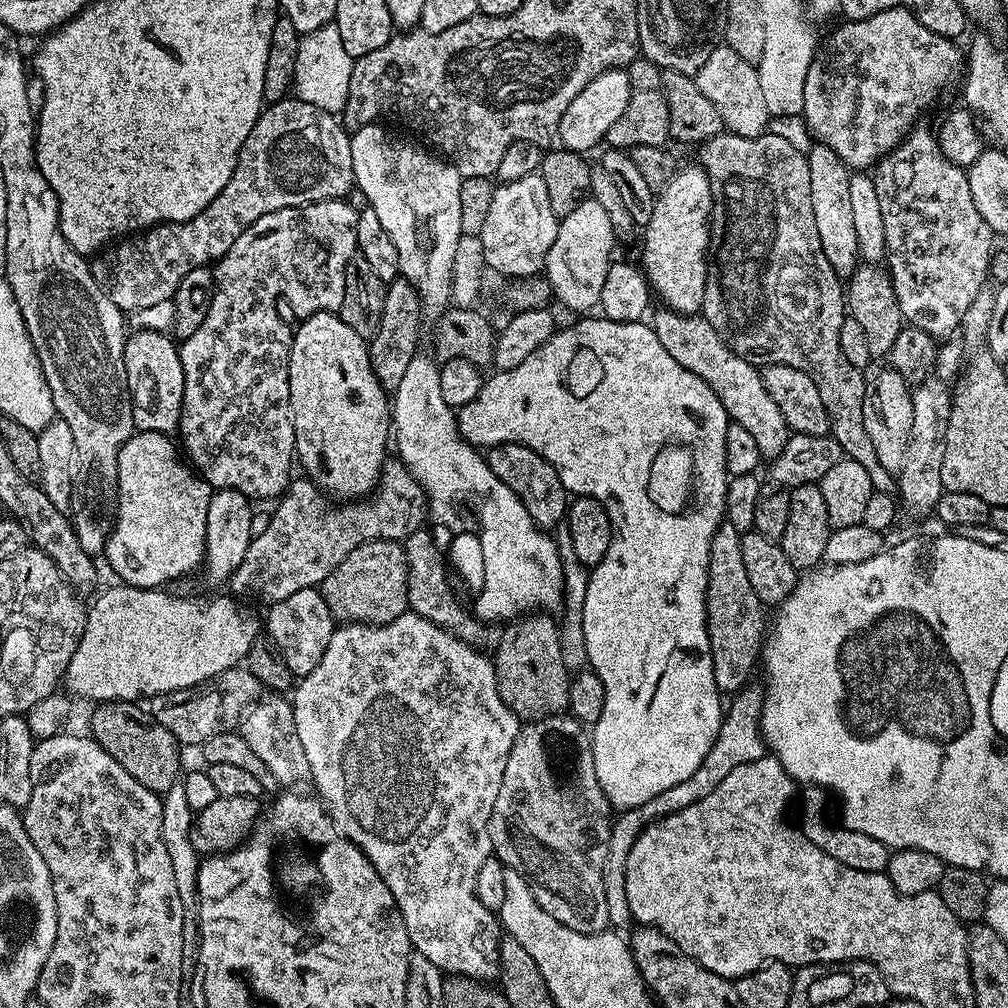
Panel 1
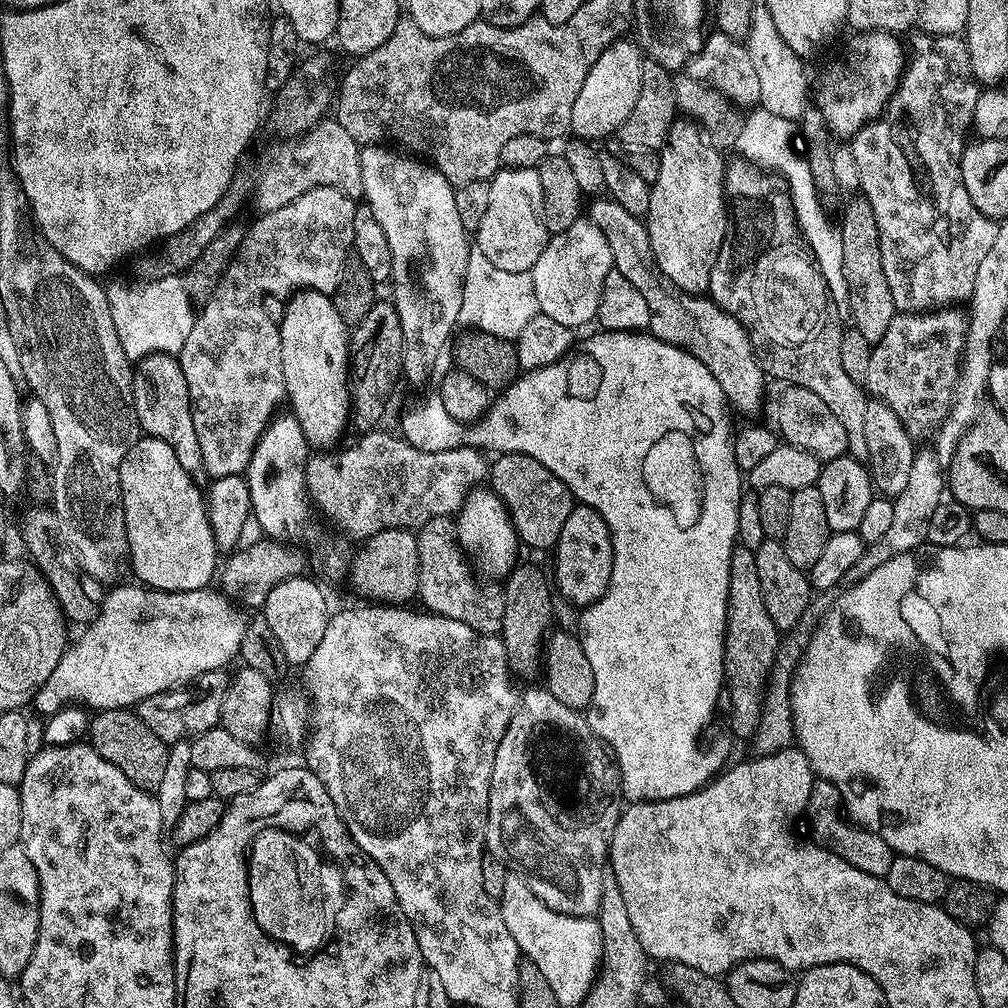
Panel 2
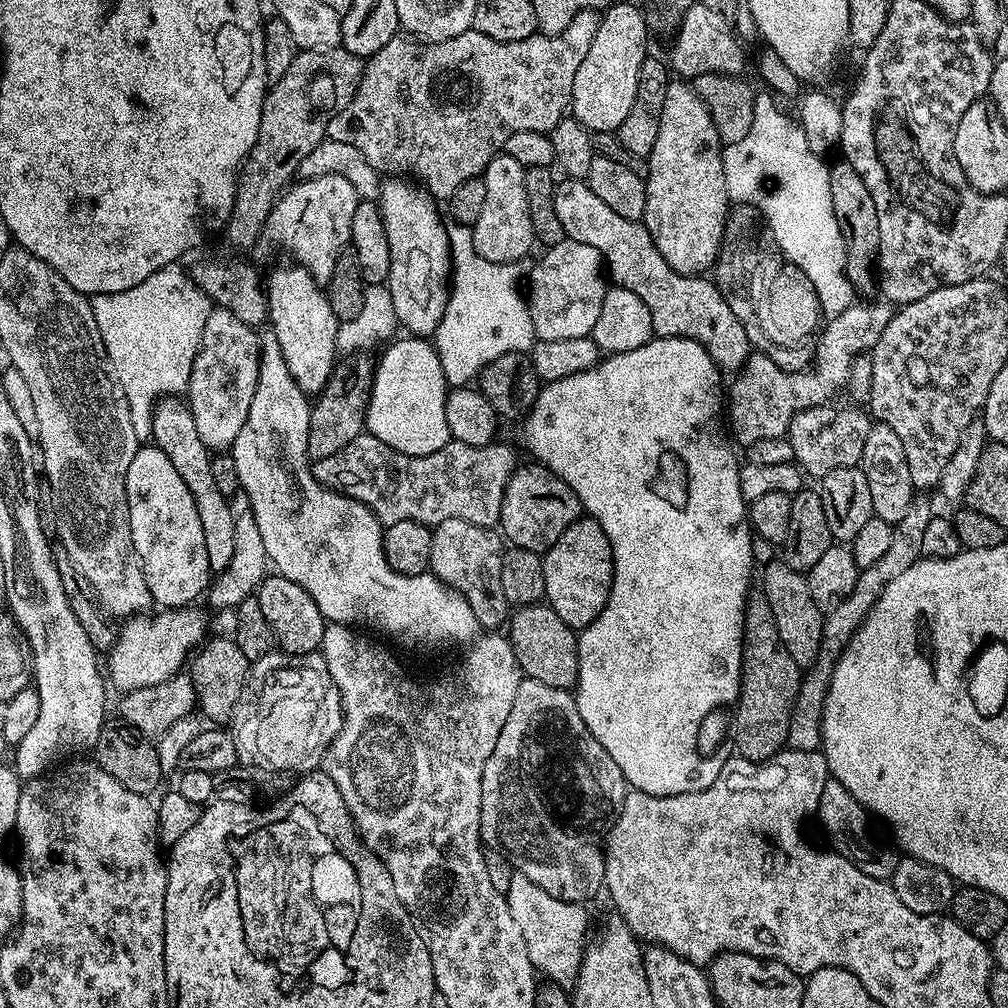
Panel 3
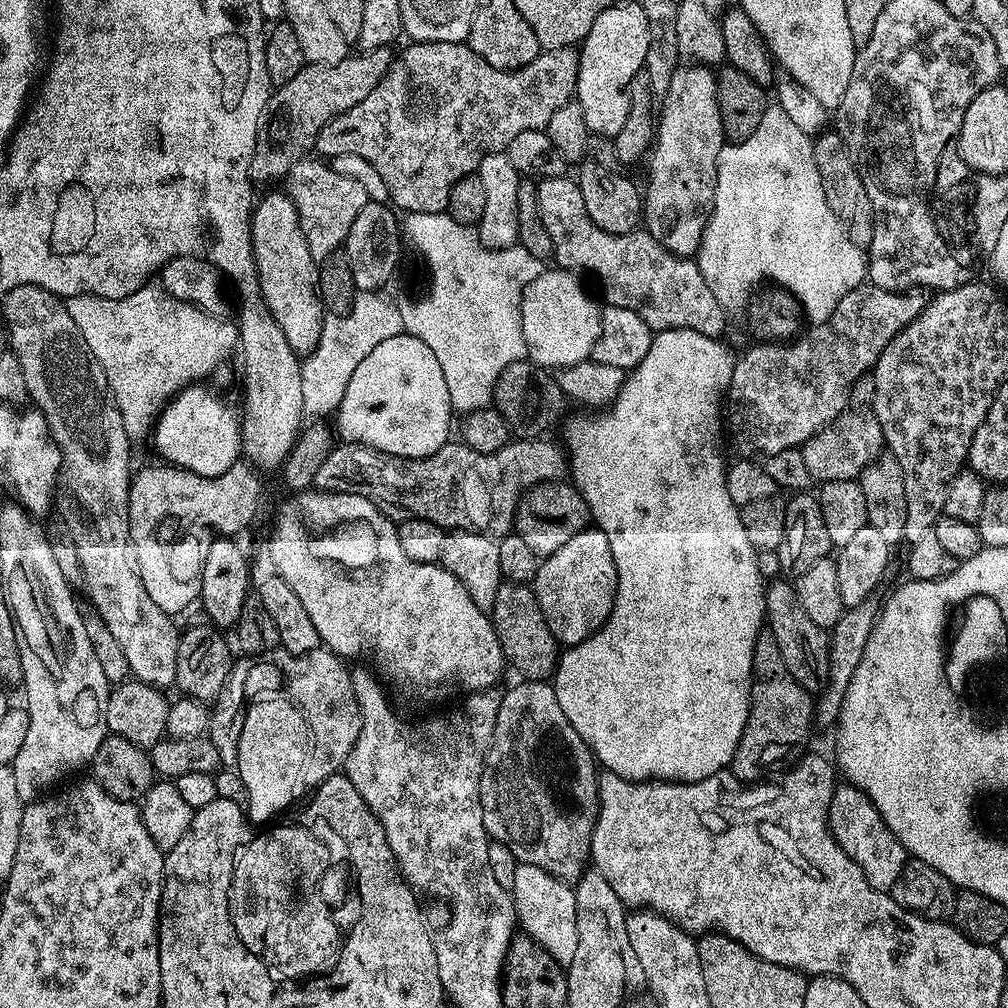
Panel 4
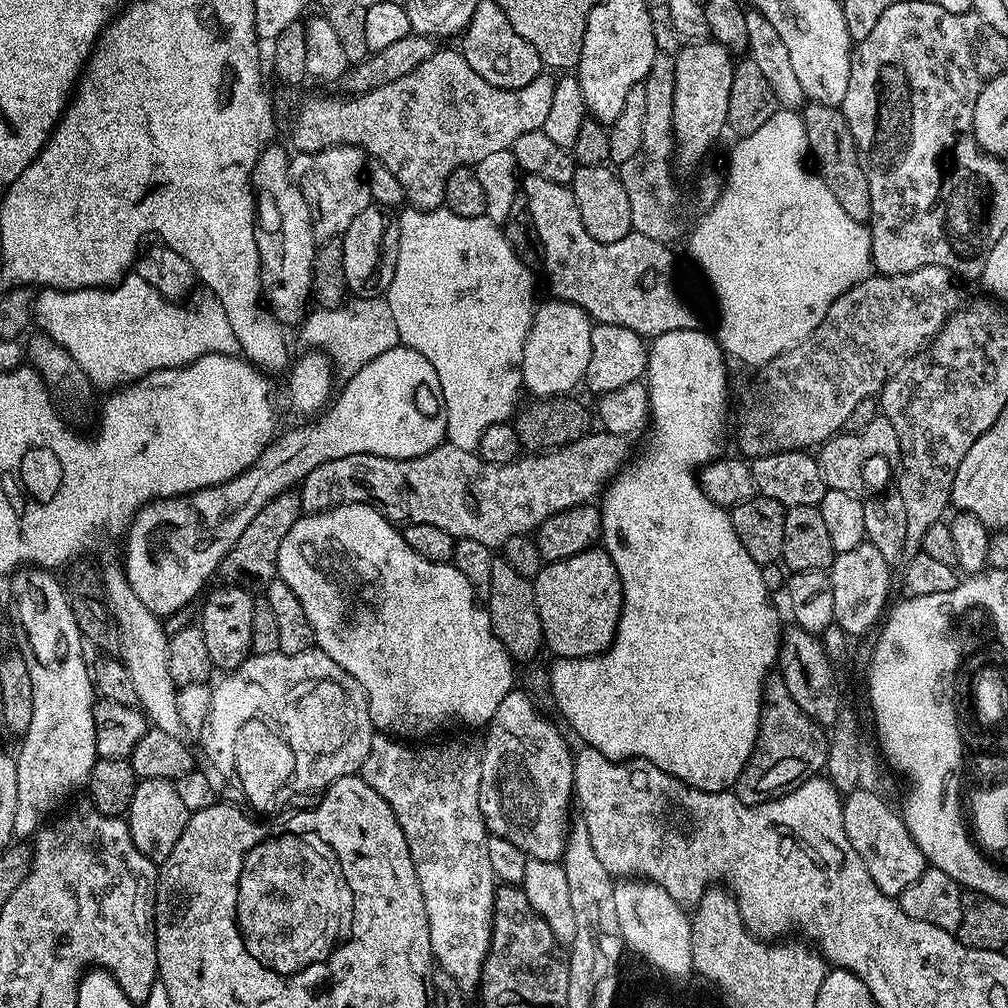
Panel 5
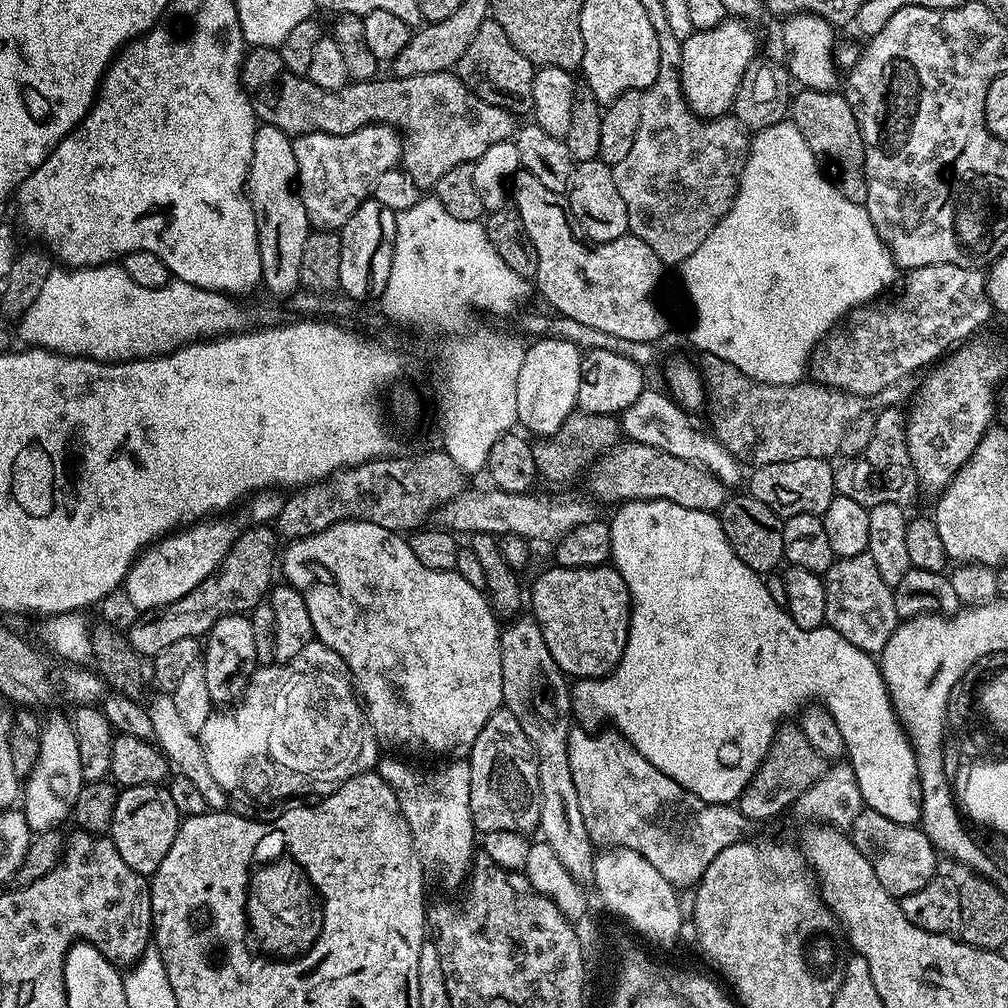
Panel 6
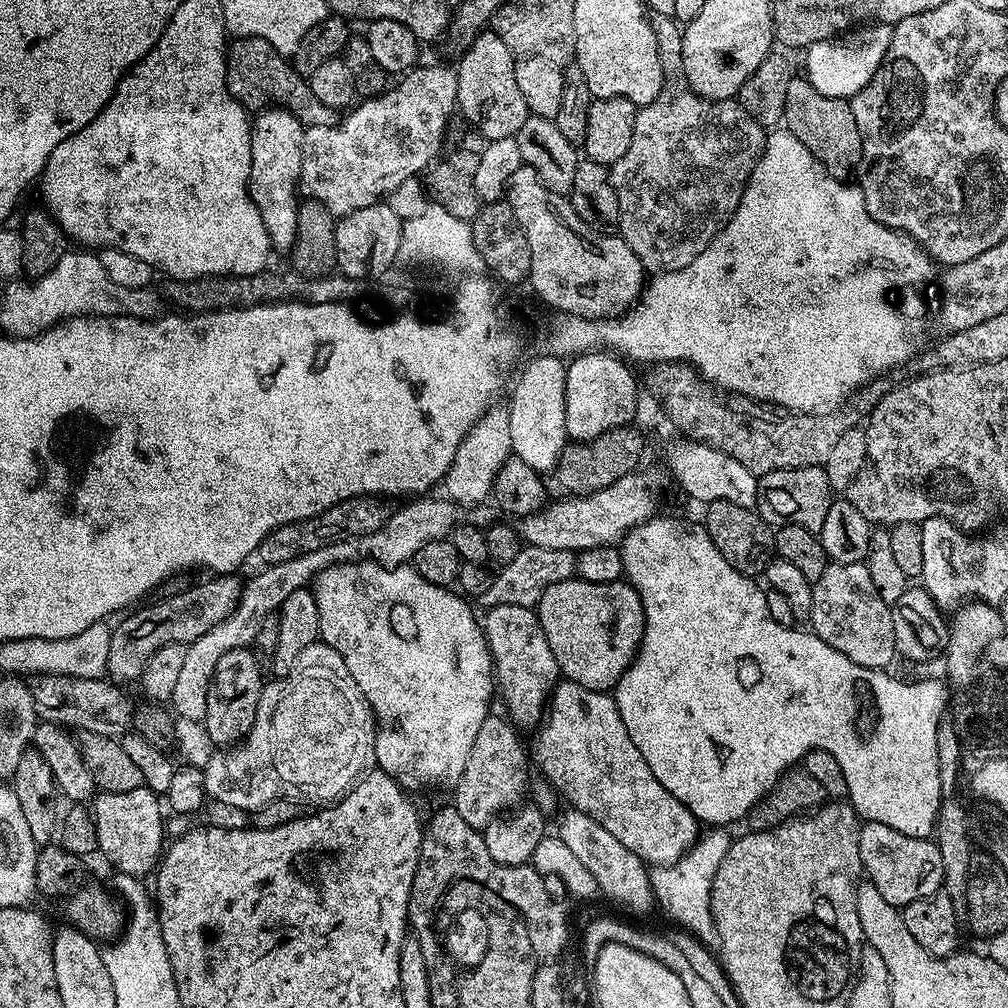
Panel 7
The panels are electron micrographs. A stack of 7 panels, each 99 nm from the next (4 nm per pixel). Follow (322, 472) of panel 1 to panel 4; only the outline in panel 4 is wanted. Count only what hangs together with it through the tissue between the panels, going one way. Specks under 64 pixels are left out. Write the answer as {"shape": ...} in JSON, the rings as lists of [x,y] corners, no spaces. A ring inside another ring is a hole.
{"shape":[[[287,191],[268,192],[255,201],[252,210],[252,253],[260,279],[260,293],[264,295],[270,314],[282,326],[286,342],[298,354],[309,354],[318,346],[326,315],[320,300],[318,262],[306,242],[300,225],[298,210]]]}

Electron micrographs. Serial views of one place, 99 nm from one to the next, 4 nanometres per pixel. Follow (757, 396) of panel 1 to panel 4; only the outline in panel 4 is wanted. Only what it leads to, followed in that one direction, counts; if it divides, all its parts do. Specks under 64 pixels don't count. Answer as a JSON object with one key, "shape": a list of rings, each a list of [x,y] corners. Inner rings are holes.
{"shape":[[[562,175],[539,181],[536,185],[542,222],[546,230],[550,230],[550,242],[554,242],[555,263],[561,268],[579,270],[581,273],[593,272],[604,287],[605,301],[614,301],[626,310],[634,310],[642,318],[642,322],[652,328],[653,333],[681,328],[698,330],[698,334],[707,336],[723,337],[723,332],[728,328],[729,313],[725,312],[718,298],[714,298],[710,286],[706,286],[706,278],[702,278],[702,270],[698,270],[695,259],[674,255],[670,250],[666,250],[666,246],[659,244],[647,230],[627,232],[621,236],[602,230],[586,212],[586,202],[582,202],[579,183],[575,179],[568,179],[567,175]]]}

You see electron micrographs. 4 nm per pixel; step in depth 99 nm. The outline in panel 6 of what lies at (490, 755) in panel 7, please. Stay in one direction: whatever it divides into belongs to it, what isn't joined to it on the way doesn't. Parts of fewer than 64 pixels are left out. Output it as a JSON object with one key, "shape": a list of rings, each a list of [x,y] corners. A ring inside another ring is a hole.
{"shape":[[[500,707],[482,726],[482,734],[474,738],[472,751],[466,759],[470,766],[470,814],[477,833],[483,834],[494,830],[514,830],[532,834],[540,826],[540,787],[538,786],[538,762],[532,743],[526,738],[522,726],[518,726],[518,718],[510,714],[510,710]]]}

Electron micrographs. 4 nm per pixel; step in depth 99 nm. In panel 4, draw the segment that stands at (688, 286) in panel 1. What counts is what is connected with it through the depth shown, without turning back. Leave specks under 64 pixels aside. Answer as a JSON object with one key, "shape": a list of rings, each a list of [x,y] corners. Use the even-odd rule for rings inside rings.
{"shape":[[[681,62],[670,78],[670,86],[662,94],[662,107],[658,112],[656,139],[650,152],[648,168],[648,192],[642,198],[642,220],[647,232],[666,250],[676,256],[695,257],[700,248],[706,222],[714,206],[714,186],[716,185],[716,163],[722,146],[726,143],[722,114],[718,106],[718,86],[716,72],[707,64]]]}

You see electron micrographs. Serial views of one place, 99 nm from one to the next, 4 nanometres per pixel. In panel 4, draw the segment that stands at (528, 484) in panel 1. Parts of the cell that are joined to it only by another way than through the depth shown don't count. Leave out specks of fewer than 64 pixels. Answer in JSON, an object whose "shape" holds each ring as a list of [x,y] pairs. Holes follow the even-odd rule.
{"shape":[[[553,482],[540,484],[521,500],[516,511],[514,532],[522,538],[522,542],[526,542],[526,546],[530,546],[530,550],[543,558],[560,546],[566,546],[570,538],[589,527],[589,524],[588,507],[580,491],[571,483]]]}

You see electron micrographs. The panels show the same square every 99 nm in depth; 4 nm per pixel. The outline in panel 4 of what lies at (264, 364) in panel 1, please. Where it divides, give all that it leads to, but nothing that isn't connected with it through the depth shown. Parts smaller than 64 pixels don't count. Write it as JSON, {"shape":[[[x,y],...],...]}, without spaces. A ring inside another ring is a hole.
{"shape":[[[305,158],[295,164],[286,177],[286,191],[298,210],[300,225],[306,234],[306,242],[310,246],[312,256],[319,262],[325,260],[330,254],[343,249],[344,239],[350,234],[350,225],[354,223],[354,218],[358,218],[358,210],[362,210],[362,206],[368,204],[369,198],[366,190],[362,190],[362,186],[357,180],[348,178],[346,174],[338,174],[338,170],[334,170],[331,163],[325,162],[323,159],[312,159]]]}

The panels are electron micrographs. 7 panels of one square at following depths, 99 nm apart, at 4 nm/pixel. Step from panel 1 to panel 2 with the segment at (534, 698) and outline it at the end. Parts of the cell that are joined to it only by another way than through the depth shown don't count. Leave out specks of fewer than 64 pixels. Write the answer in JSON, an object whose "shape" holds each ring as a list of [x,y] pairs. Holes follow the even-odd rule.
{"shape":[[[520,562],[503,581],[502,591],[504,593],[504,617],[499,635],[503,639],[509,665],[517,677],[532,676],[536,671],[537,673],[541,671],[542,649],[553,627],[551,626],[553,585],[549,577],[548,580],[544,577],[542,569]]]}

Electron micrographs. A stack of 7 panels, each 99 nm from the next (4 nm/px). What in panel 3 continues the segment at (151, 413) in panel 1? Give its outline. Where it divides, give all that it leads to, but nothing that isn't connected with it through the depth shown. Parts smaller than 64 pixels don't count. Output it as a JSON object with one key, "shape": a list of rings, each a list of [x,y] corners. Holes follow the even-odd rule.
{"shape":[[[165,396],[164,399],[156,403],[156,408],[152,412],[152,435],[150,440],[155,447],[162,450],[162,454],[166,454],[166,458],[170,458],[174,470],[178,470],[178,475],[182,477],[182,482],[186,482],[186,490],[190,490],[190,494],[194,498],[194,506],[198,506],[198,518],[202,522],[202,538],[206,542],[206,558],[208,559],[209,569],[216,574],[228,570],[232,560],[237,559],[238,556],[235,550],[237,513],[228,505],[230,503],[229,497],[223,496],[218,490],[218,482],[214,482],[213,453],[204,445],[202,438],[198,438],[198,426],[194,426],[192,411],[180,396]]]}

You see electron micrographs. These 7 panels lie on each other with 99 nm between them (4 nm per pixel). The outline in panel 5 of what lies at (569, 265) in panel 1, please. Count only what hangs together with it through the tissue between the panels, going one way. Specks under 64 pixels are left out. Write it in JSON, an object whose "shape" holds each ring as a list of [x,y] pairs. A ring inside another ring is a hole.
{"shape":[[[548,298],[544,305],[532,313],[532,325],[528,331],[528,337],[524,343],[524,353],[520,369],[524,375],[523,387],[533,392],[536,398],[560,398],[568,392],[576,383],[581,383],[586,374],[586,366],[590,362],[590,350],[592,349],[592,329],[593,321],[581,308],[574,306],[565,300]]]}

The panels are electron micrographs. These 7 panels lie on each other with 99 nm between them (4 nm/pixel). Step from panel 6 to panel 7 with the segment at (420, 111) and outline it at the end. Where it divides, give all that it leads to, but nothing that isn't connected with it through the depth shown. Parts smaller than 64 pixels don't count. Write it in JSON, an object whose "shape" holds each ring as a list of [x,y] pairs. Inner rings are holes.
{"shape":[[[238,36],[229,43],[226,58],[226,86],[245,110],[263,110],[269,105],[285,108],[305,126],[330,126],[337,123],[337,109],[314,98],[307,79],[299,76],[291,63],[266,42],[266,38]]]}

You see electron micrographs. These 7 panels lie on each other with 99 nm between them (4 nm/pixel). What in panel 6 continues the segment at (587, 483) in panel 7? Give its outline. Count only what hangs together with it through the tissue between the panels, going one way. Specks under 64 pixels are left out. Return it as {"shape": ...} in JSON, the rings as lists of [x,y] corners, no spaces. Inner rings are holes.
{"shape":[[[579,410],[571,412],[552,436],[543,437],[534,447],[536,471],[552,484],[568,484],[585,475],[601,456],[621,443],[622,429],[616,416],[599,416]]]}

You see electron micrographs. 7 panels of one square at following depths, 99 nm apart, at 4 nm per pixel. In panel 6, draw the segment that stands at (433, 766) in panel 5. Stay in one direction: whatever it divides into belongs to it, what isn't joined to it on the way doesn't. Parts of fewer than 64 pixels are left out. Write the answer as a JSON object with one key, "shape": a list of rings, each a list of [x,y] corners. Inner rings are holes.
{"shape":[[[456,758],[453,764],[444,764],[441,768],[432,768],[427,772],[424,768],[415,768],[412,764],[403,764],[403,759],[381,759],[378,764],[380,777],[394,790],[394,798],[398,798],[398,806],[410,826],[410,834],[414,838],[414,850],[421,864],[429,873],[437,872],[440,880],[448,888],[456,888],[465,883],[471,873],[472,861],[478,852],[478,833],[470,814],[470,766],[467,759]]]}

